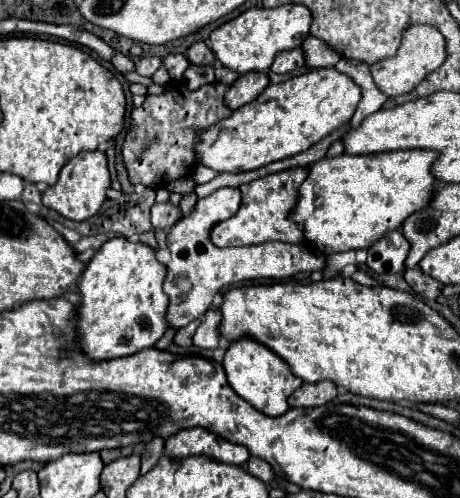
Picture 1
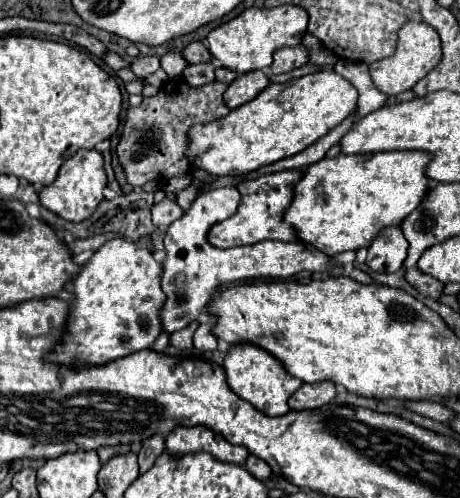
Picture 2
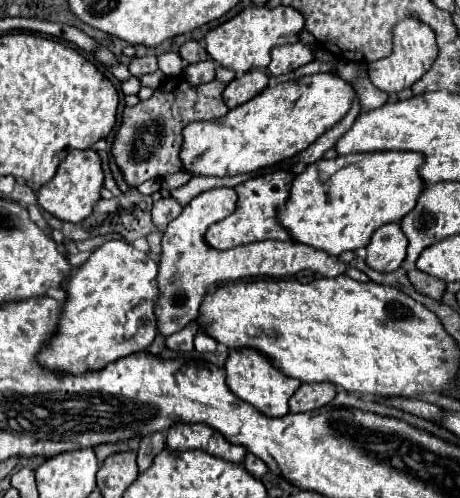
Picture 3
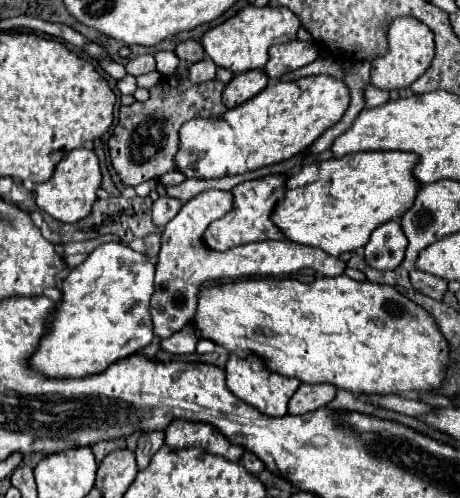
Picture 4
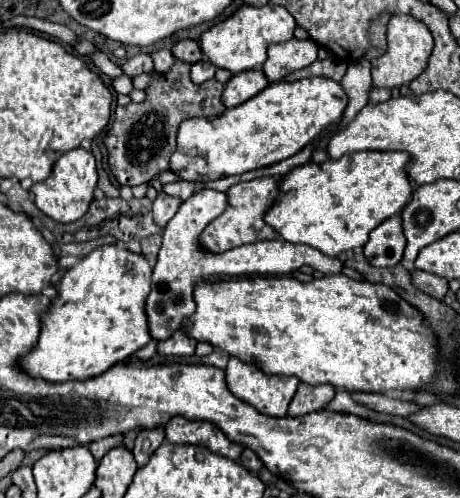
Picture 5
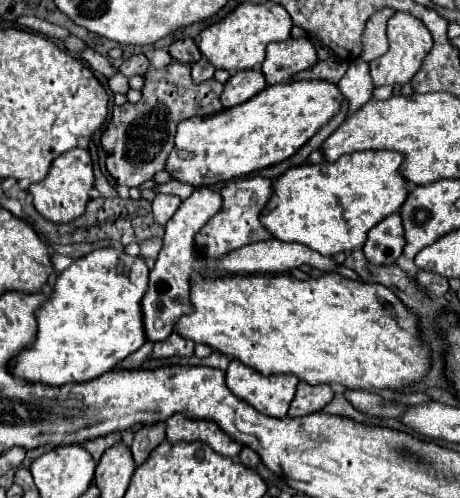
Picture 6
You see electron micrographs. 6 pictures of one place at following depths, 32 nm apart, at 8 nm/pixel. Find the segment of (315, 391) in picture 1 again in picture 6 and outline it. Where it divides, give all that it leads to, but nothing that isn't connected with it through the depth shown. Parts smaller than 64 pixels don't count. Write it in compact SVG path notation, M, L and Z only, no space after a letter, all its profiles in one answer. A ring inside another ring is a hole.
M300 382L296 396L290 404L288 416L294 418L294 416L308 416L312 412L320 412L332 398L334 398L334 392L328 384L314 384L312 386L312 384Z

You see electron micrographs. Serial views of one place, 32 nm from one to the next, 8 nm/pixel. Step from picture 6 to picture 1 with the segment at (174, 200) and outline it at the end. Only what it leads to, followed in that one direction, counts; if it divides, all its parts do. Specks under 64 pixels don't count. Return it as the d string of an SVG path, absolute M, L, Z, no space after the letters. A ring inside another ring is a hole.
M162 202L162 204L154 204L152 206L152 226L154 228L168 230L180 218L182 218L182 212L172 202Z

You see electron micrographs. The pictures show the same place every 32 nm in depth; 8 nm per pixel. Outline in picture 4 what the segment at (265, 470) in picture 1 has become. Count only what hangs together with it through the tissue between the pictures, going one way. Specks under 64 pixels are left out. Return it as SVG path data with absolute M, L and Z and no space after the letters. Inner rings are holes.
M246 450L244 454L242 454L242 466L248 470L248 472L252 472L252 474L260 474L262 470L264 470L264 464L262 464L262 460L260 458L256 458L254 456L254 452L250 452L250 450Z

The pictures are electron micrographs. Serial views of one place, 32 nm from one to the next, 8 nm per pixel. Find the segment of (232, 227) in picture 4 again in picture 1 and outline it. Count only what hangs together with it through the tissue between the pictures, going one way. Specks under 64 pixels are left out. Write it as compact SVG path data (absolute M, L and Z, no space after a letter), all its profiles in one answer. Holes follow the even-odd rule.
M290 168L284 172L276 172L270 176L252 180L248 184L242 184L240 186L240 192L242 192L240 210L232 218L218 222L212 228L210 232L212 244L224 248L224 246L248 246L248 244L260 244L260 242L272 242L272 240L280 240L288 244L304 242L302 228L290 222L288 214L296 204L298 186L304 182L306 176L308 176L308 168Z

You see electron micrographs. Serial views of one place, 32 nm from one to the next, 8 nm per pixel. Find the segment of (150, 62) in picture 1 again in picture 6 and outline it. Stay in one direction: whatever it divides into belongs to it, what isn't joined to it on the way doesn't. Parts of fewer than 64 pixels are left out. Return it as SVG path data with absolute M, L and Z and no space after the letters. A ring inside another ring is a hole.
M134 54L134 56L130 56L128 60L124 60L118 70L120 70L126 78L130 78L130 76L134 76L134 74L144 74L148 66L150 66L150 64L148 64L148 58L146 58L144 54Z

